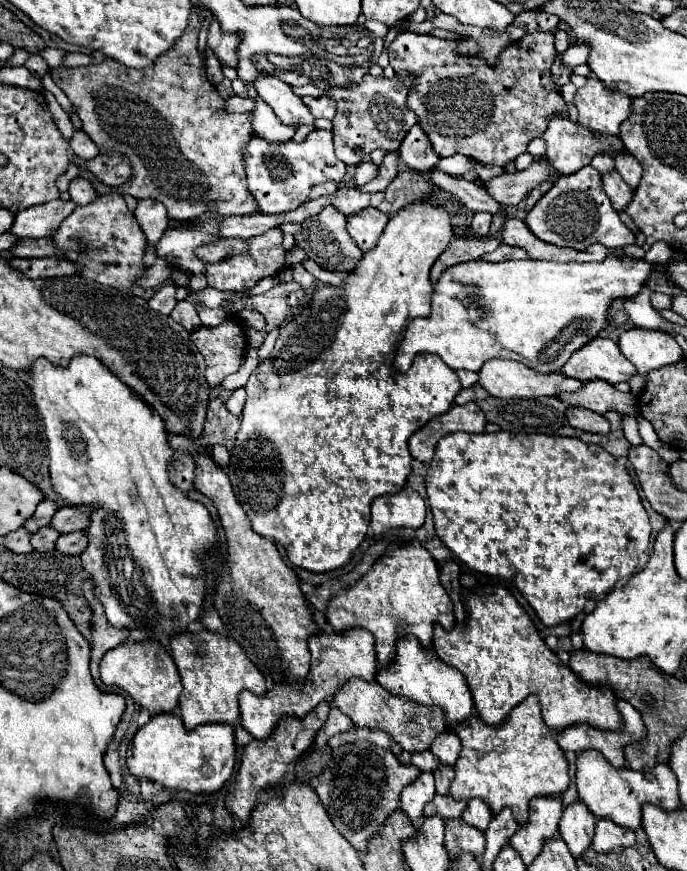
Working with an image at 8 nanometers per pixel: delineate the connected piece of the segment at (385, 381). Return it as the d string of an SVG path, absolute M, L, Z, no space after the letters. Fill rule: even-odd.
M429 203L405 205L395 217L389 219L389 223L387 223L383 235L379 237L377 245L371 251L363 253L363 257L353 267L353 271L349 271L347 279L343 281L343 287L333 287L333 285L317 287L311 295L311 303L307 307L303 307L301 313L289 315L289 319L281 325L275 349L251 373L251 377L245 385L247 401L245 401L245 407L243 407L243 413L241 413L241 427L237 431L237 437L235 437L237 445L233 447L227 475L229 475L229 481L233 485L233 493L235 493L237 501L241 503L241 507L245 509L245 513L251 519L255 533L259 533L259 535L263 535L263 537L267 537L275 543L281 543L287 549L289 561L295 567L315 571L315 573L323 573L323 571L337 569L351 559L353 549L357 549L359 543L365 539L367 525L369 525L371 501L375 497L401 491L409 473L411 473L413 457L407 451L407 439L411 437L411 433L421 429L427 421L445 413L451 407L455 395L461 391L461 383L459 383L457 373L453 369L449 369L437 355L429 355L429 353L417 355L411 369L405 371L405 373L393 369L393 363L391 363L397 349L397 339L399 346L411 318L430 315L433 285L429 281L429 271L431 271L431 265L435 263L435 259L445 251L449 241L455 239L451 219L453 219L453 213L449 213L447 207L429 207Z

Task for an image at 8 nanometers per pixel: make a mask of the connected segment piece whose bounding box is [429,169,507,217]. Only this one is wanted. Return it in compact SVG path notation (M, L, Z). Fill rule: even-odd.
M431 169L429 171L429 181L441 189L441 191L447 191L451 193L453 197L461 199L461 203L465 203L467 209L471 211L481 211L481 213L489 213L489 215L497 215L501 213L503 217L507 217L505 209L495 203L495 199L491 199L487 195L487 191L483 191L483 187L479 187L477 183L471 183L471 181L465 181L465 179L457 179L457 177L451 177L447 175L445 171L441 169Z

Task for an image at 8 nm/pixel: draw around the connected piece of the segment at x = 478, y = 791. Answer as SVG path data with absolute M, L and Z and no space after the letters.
M529 695L499 725L485 725L479 717L467 719L455 727L461 739L461 755L455 767L455 779L451 781L453 799L483 799L493 813L503 807L511 807L517 823L527 821L529 801L535 795L561 795L569 785L567 759L557 747L553 733L541 719L539 697Z

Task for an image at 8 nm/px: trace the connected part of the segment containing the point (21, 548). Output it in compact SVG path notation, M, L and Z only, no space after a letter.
M17 529L17 531L11 531L7 537L5 537L5 547L13 553L29 553L33 547L29 543L31 539L31 533L27 529Z

